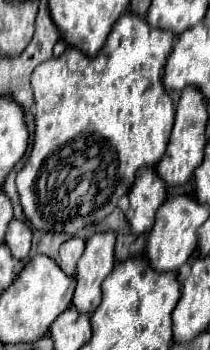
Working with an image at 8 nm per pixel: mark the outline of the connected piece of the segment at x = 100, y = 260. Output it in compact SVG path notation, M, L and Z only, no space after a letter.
M97 232L87 240L85 252L77 266L77 288L73 306L81 314L91 314L101 304L101 282L115 266L115 234Z

